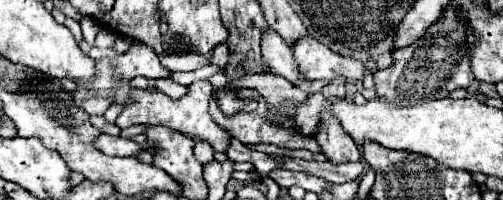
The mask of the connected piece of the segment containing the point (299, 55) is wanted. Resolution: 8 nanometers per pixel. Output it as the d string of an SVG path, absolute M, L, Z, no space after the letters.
M302 37L294 41L290 49L294 53L298 71L306 79L334 79L338 75L344 75L346 79L364 77L366 67L360 61L342 57L312 37Z

